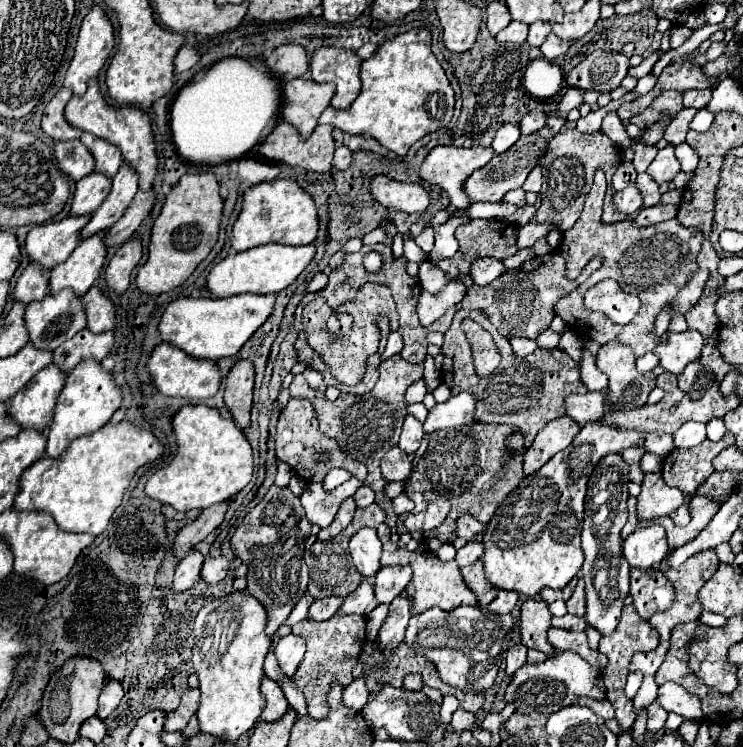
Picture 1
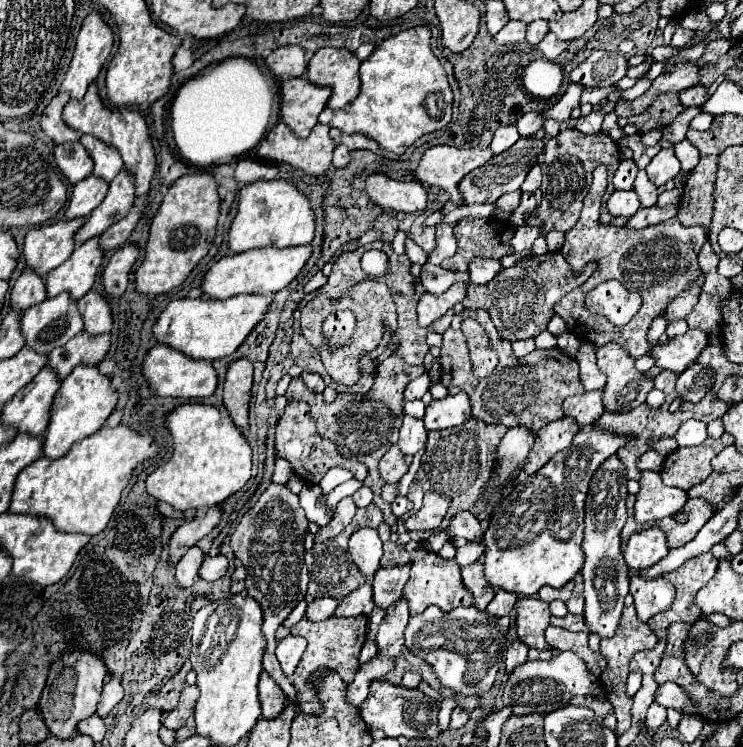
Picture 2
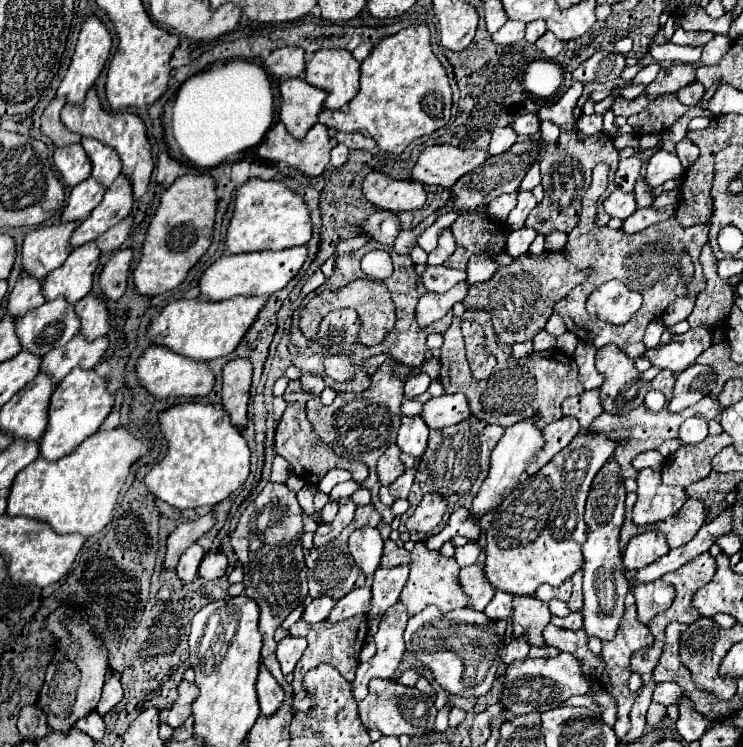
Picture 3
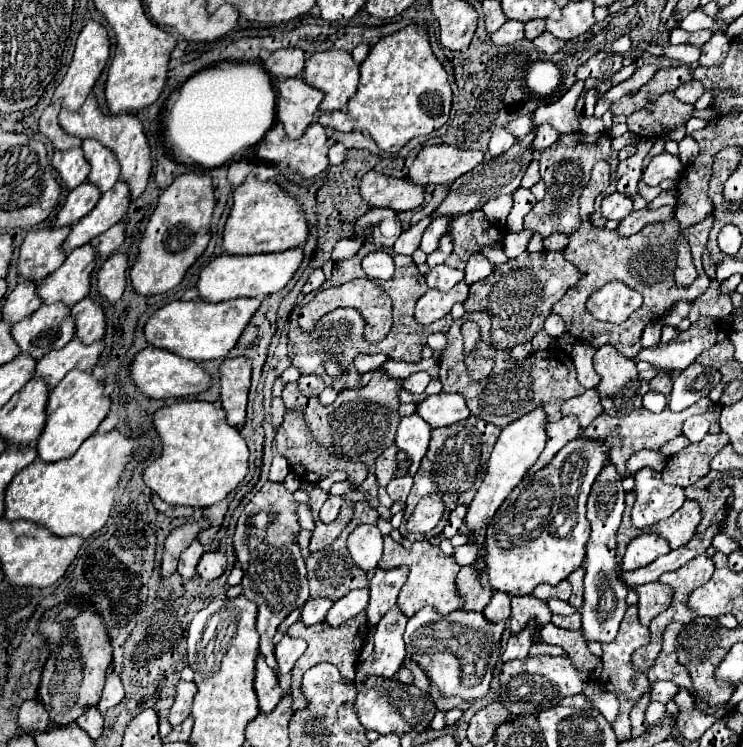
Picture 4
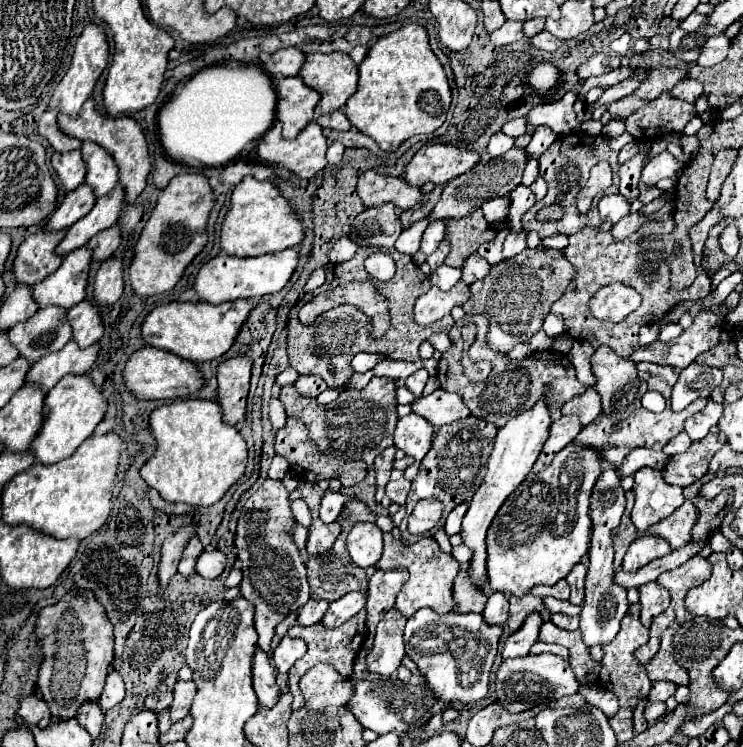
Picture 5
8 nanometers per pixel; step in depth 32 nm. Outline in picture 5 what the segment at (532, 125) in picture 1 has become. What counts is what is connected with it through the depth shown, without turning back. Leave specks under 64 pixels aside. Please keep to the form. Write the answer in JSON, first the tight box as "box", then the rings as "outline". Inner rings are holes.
{"box":[502,118,528,138],"outline":[[[516,118],[516,120],[506,122],[506,124],[502,126],[502,130],[504,130],[508,136],[518,138],[518,136],[526,134],[526,126],[528,126],[528,120],[526,120],[526,118]]]}

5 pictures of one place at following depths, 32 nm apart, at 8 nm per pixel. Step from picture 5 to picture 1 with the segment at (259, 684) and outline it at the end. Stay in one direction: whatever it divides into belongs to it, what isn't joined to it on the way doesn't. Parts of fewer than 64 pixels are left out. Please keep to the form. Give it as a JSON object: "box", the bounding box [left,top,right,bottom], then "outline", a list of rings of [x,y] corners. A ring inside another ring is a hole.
{"box":[260,676,290,722],"outline":[[[264,676],[264,680],[262,680],[262,694],[266,698],[266,708],[264,708],[260,718],[264,722],[280,720],[290,708],[288,700],[284,700],[284,692],[280,690],[280,686],[274,680],[268,680],[268,676]]]}

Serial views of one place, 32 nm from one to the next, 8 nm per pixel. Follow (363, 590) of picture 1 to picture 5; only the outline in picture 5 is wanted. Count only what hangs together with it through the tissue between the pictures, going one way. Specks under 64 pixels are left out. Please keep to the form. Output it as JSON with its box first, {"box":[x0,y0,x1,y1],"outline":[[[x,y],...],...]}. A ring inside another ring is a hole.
{"box":[322,592,366,628],"outline":[[[348,592],[340,600],[332,602],[328,612],[322,618],[322,624],[328,628],[338,628],[348,618],[356,616],[366,606],[366,592]]]}

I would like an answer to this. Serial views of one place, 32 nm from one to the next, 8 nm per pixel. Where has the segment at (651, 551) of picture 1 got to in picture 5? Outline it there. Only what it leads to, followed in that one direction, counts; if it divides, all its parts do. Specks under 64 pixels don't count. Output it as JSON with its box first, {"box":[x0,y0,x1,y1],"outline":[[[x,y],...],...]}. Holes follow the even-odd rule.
{"box":[622,536,672,572],"outline":[[[642,536],[638,540],[634,540],[624,556],[622,562],[622,570],[626,572],[634,572],[638,568],[642,568],[652,560],[661,558],[672,552],[669,543],[658,536]]]}

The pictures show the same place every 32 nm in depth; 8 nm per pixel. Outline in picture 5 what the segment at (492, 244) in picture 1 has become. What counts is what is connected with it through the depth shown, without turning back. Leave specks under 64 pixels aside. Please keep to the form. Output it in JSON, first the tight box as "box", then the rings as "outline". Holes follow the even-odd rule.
{"box":[444,208,496,268],"outline":[[[478,208],[460,220],[447,220],[444,238],[451,246],[450,256],[445,258],[444,263],[454,268],[462,268],[466,258],[474,254],[480,244],[492,242],[496,238],[496,228],[486,222],[482,210]]]}

